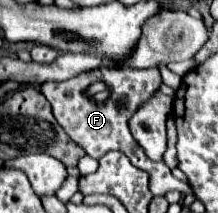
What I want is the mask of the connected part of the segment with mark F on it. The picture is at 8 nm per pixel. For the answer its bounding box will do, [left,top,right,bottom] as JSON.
[40,68,192,196]

